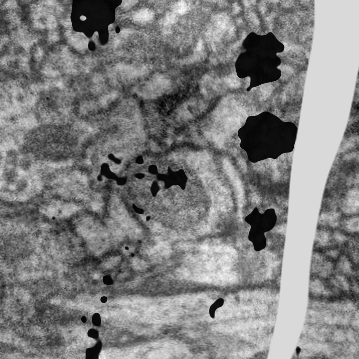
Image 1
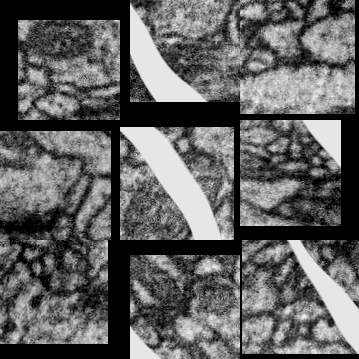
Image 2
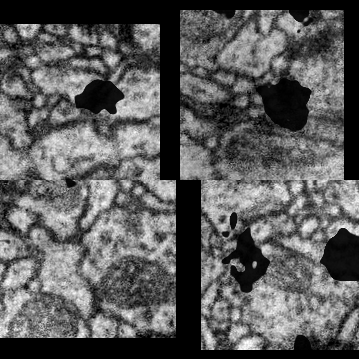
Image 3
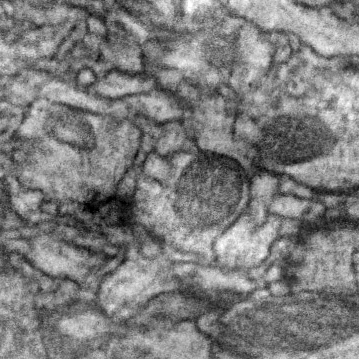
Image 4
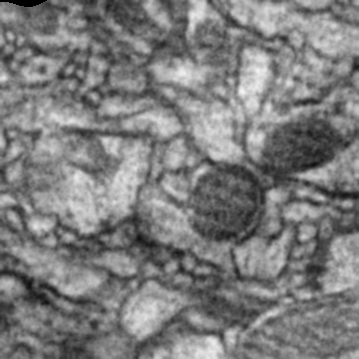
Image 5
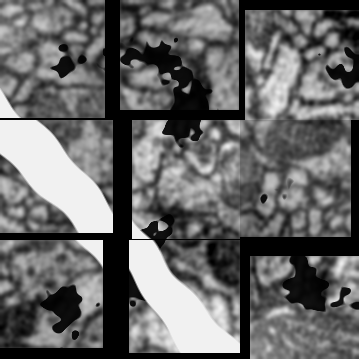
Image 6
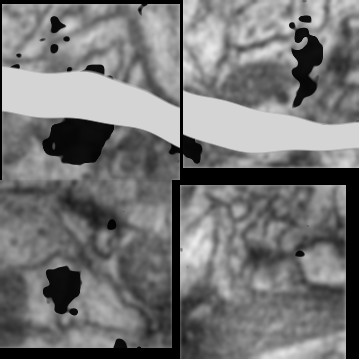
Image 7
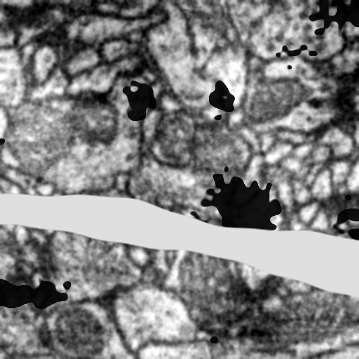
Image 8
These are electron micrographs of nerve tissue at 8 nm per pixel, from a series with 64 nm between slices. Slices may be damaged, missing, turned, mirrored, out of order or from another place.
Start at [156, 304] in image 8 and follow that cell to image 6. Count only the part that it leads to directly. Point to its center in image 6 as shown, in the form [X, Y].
[154, 328]

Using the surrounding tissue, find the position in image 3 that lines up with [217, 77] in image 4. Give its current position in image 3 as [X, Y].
[57, 217]

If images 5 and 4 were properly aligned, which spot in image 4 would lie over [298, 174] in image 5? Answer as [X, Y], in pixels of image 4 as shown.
[285, 168]

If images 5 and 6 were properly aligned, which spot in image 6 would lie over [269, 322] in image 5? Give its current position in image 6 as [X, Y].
[273, 319]

